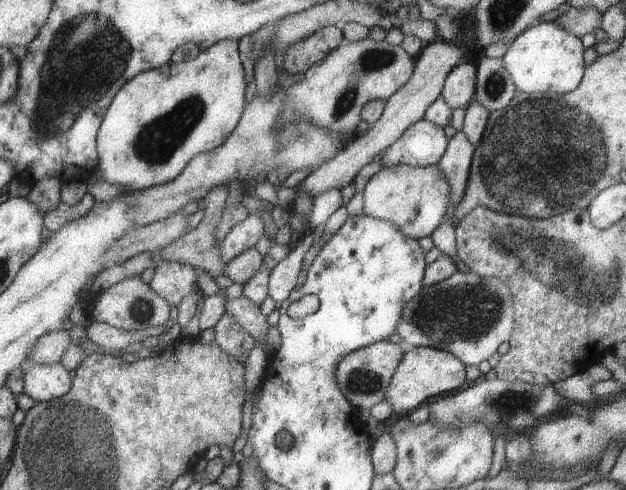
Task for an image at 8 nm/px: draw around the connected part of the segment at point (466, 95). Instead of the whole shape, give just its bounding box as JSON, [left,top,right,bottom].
[440,62,476,108]

